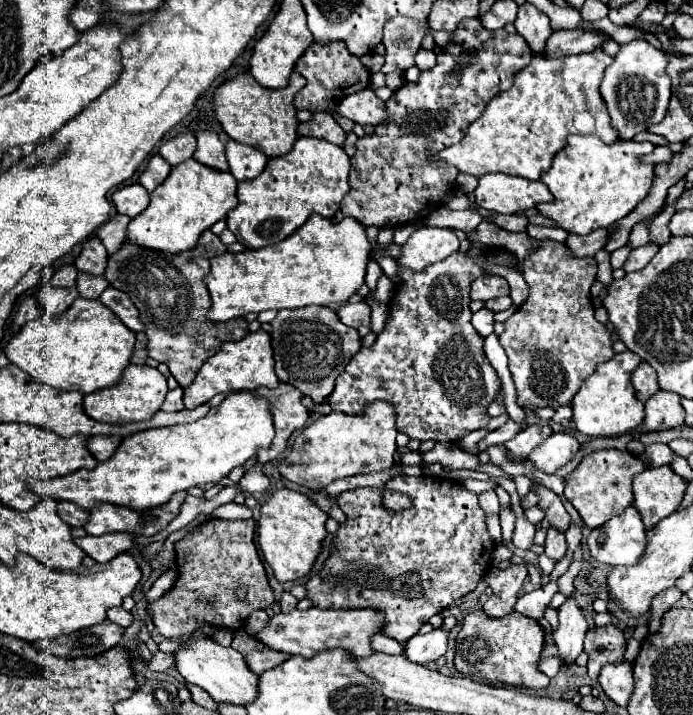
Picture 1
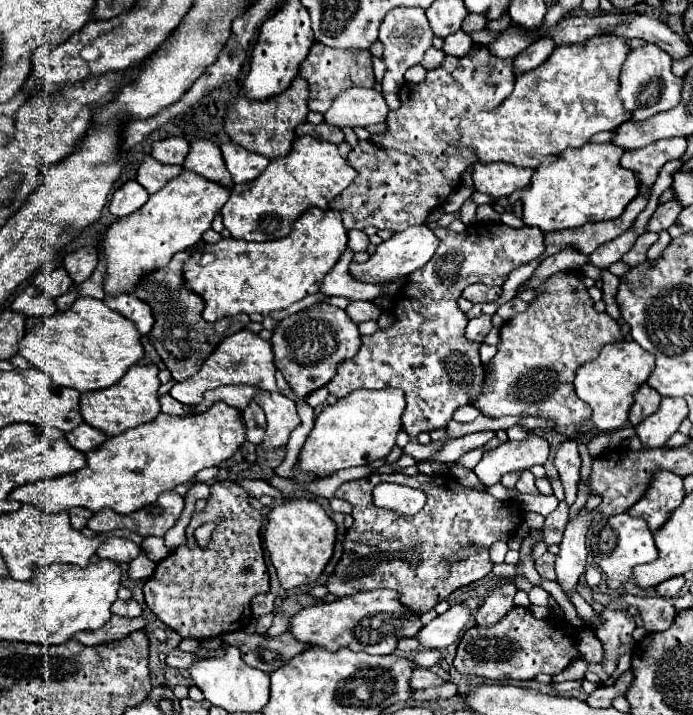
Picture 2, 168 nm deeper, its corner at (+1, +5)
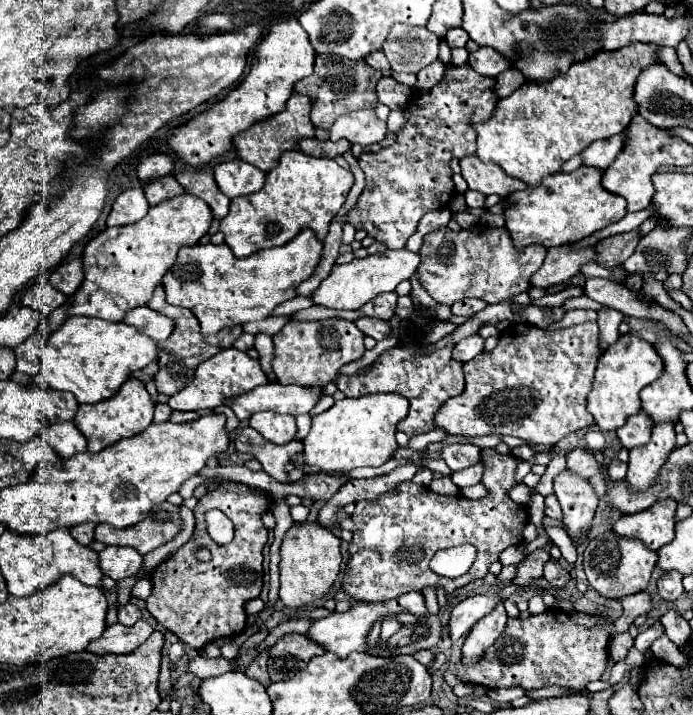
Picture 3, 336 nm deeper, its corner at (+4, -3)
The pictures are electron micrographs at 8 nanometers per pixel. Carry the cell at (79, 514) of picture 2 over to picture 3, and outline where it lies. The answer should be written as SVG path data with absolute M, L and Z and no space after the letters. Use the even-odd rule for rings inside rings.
M83 522L83 524L77 524L71 528L71 536L83 544L83 546L89 546L93 542L93 530L95 530L95 524L91 522Z

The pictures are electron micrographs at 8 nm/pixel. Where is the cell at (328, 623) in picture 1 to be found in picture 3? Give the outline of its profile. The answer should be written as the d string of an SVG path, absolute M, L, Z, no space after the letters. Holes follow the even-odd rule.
M407 592L401 594L393 600L385 600L385 602L355 602L347 612L331 612L327 618L319 618L313 620L313 624L309 626L307 638L317 642L319 646L323 646L327 652L337 654L339 658L347 658L351 652L369 652L369 654L377 654L377 656L397 656L397 654L413 654L417 650L423 650L423 644L411 644L411 642L399 642L397 646L391 646L387 642L377 642L375 646L369 646L367 642L367 634L371 630L371 626L377 620L383 620L387 616L395 616L399 612L409 612L417 618L425 618L429 616L427 606L425 606L425 598L419 592Z

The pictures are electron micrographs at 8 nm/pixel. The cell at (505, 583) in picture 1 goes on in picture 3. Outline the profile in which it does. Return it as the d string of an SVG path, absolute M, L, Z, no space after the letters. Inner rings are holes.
M499 602L491 614L487 614L485 618L481 618L469 632L469 636L465 638L463 644L463 662L465 664L475 664L483 652L503 634L507 622L507 612L503 602Z

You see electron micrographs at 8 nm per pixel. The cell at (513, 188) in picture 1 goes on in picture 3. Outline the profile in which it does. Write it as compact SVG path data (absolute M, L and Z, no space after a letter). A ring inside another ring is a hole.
M467 156L461 160L463 178L469 184L469 190L481 192L485 196L497 194L499 198L507 198L511 192L525 190L527 184L519 178L507 176L499 166L483 164L477 156Z

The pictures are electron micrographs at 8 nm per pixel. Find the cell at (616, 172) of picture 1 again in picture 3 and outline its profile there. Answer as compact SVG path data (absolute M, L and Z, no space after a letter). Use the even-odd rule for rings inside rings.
M579 166L575 172L547 174L539 186L529 186L519 194L511 194L511 206L505 210L505 228L513 236L517 248L541 244L545 248L579 242L593 232L619 222L625 214L625 198L603 190L603 168Z

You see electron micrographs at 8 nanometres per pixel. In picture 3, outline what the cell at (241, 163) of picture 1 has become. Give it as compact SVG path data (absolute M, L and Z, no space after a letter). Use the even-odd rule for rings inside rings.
M239 158L221 162L213 170L215 170L217 186L229 198L249 196L249 194L257 192L265 182L263 170L257 170L253 164L247 164Z

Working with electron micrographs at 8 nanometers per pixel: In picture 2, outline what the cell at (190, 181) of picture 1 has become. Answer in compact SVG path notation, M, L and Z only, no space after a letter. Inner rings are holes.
M184 170L166 188L152 194L150 200L130 216L118 218L104 234L104 294L132 294L144 274L166 268L176 252L184 252L202 240L214 216L226 204L230 188L218 186L200 174Z

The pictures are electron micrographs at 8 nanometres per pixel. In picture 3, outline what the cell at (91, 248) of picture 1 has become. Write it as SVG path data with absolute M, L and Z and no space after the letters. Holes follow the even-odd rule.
M71 260L71 262L57 266L49 278L51 286L55 286L59 292L63 292L67 296L73 296L79 290L79 286L83 284L83 280L85 280L85 274L83 274L81 260Z

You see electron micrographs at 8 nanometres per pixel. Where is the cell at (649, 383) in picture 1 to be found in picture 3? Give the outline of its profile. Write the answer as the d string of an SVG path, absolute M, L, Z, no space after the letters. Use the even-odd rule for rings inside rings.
M639 412L631 418L627 418L627 422L617 430L617 436L621 440L621 444L631 450L635 446L643 446L649 442L651 438L651 430L653 430L653 420L647 412Z

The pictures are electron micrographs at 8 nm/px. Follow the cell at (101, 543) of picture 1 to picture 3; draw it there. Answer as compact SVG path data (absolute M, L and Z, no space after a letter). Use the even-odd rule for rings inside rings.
M107 546L105 550L99 552L99 564L103 574L111 576L115 582L127 578L127 576L137 576L141 566L143 566L143 558L141 554L137 554L137 550L131 548L123 548L123 546Z

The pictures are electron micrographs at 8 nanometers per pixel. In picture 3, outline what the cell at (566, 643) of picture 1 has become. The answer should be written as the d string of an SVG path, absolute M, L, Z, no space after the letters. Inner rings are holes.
M565 470L555 478L555 496L563 508L563 524L569 538L577 540L589 532L599 502L589 482Z

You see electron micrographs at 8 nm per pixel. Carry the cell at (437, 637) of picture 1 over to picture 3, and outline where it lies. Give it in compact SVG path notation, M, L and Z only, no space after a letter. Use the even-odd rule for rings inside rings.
M501 586L491 588L487 594L481 594L481 596L469 596L469 598L465 598L463 602L459 602L451 610L449 638L453 642L457 642L461 636L469 634L469 630L473 628L473 624L495 608L495 604L499 602L499 590L501 590Z

